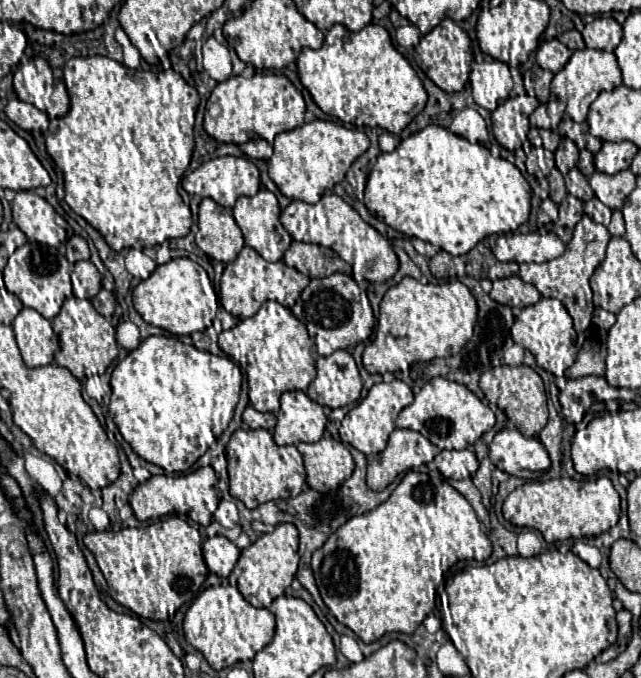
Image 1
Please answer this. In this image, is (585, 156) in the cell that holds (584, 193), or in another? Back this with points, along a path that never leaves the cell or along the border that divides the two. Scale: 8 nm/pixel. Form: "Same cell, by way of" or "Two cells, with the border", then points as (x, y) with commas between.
Two cells, with the border (577, 167), (580, 170), (580, 173), (584, 175), (584, 177), (589, 178)

